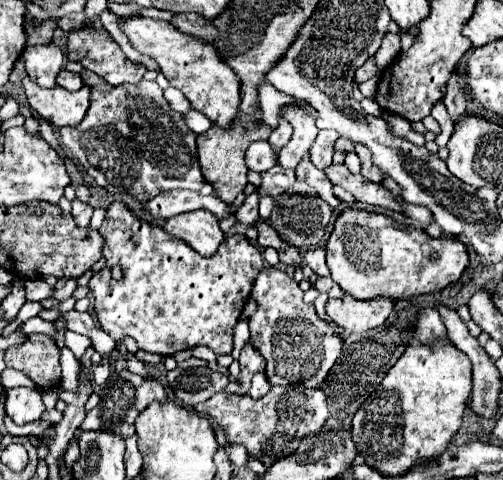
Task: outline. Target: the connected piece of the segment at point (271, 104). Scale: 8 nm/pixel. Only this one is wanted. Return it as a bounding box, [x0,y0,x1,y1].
[260,82,317,128]

